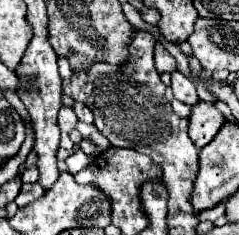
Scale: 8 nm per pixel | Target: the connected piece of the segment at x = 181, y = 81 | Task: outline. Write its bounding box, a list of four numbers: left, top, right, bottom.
[172,72,198,106]

